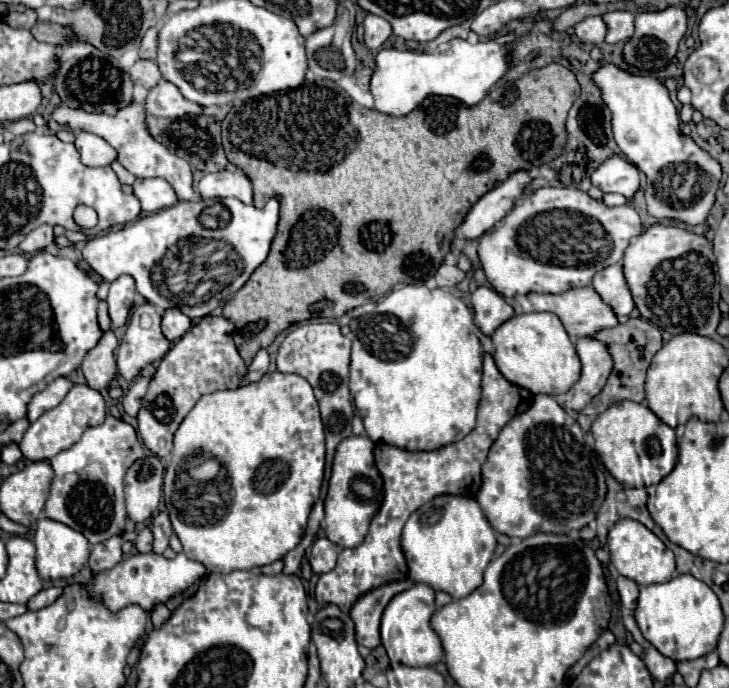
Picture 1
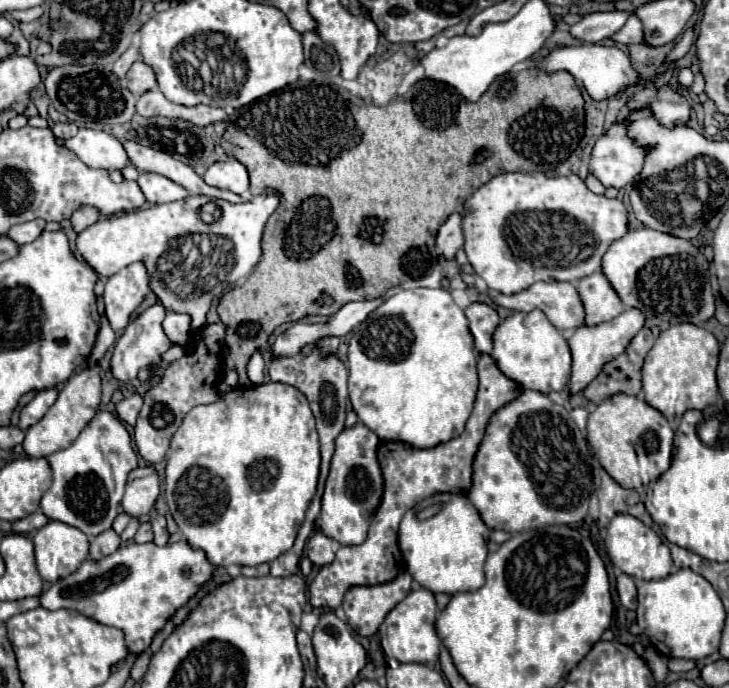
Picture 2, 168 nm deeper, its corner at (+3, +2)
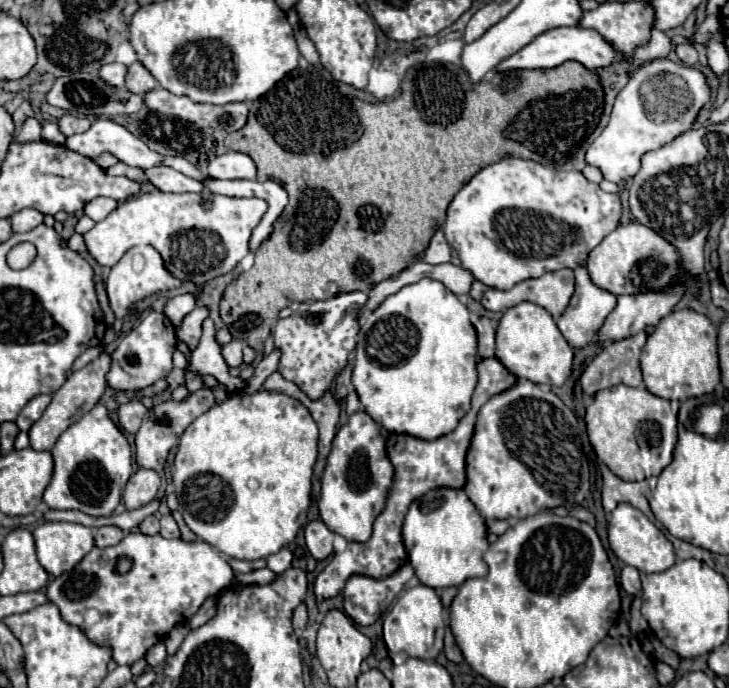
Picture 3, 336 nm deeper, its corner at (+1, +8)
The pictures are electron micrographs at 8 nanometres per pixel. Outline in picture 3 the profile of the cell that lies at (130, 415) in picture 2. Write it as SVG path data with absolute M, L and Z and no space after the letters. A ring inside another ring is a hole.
M132 400L128 404L122 404L118 408L118 418L120 418L120 428L128 434L136 434L140 424L142 424L142 418L146 416L146 408L140 400Z

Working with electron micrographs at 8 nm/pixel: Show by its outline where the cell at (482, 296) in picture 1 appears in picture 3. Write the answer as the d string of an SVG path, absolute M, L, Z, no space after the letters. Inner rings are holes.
M478 318L474 322L474 326L478 332L478 356L480 358L494 356L494 330L496 330L496 326L488 318Z

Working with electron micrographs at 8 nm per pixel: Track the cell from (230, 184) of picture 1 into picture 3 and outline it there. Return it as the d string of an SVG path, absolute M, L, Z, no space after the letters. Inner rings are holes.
M226 152L226 154L210 160L208 174L212 178L224 178L224 180L236 180L236 178L254 180L256 178L256 164L252 162L252 158L248 154Z

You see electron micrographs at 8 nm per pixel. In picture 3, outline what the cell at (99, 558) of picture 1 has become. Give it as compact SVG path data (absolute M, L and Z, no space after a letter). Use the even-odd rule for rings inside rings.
M102 526L102 528L94 528L94 540L98 548L106 548L106 546L116 546L120 540L124 538L124 532L118 526Z

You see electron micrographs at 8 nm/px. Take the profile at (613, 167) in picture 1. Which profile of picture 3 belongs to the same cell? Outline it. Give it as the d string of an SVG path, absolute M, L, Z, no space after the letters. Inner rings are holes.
M656 58L644 64L620 90L612 108L610 122L588 148L586 162L590 166L596 166L602 172L604 180L616 184L626 182L640 170L642 154L662 148L682 132L690 130L700 108L710 102L710 98L710 86L702 70L684 66L682 62L672 62L668 58Z

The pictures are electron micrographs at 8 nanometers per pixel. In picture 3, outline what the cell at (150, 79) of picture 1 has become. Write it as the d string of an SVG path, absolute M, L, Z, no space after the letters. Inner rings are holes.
M134 62L132 66L128 66L126 72L126 88L134 94L146 94L150 90L154 90L158 86L158 82L154 80L154 76L140 64Z

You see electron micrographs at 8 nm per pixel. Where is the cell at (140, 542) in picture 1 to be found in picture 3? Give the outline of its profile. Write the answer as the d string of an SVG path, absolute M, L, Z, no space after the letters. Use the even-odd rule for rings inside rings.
M148 516L148 518L144 518L142 522L140 522L140 532L142 534L150 534L150 536L154 536L154 534L158 534L158 530L160 530L160 522L158 522L158 516Z

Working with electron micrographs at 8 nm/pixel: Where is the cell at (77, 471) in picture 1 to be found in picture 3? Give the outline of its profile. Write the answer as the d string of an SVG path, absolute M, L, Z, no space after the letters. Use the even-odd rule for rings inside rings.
M96 404L76 420L52 448L54 476L44 490L44 502L52 510L80 510L90 516L110 516L120 502L122 488L132 474L132 452L126 436L110 420L108 410Z

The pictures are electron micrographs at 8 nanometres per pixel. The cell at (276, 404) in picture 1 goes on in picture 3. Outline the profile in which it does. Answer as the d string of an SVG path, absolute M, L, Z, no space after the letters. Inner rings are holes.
M266 390L252 396L242 392L230 394L226 402L198 416L180 438L172 480L186 524L198 538L230 558L258 560L276 554L286 544L294 542L300 530L294 522L310 504L310 478L318 456L316 444L318 426L298 400Z

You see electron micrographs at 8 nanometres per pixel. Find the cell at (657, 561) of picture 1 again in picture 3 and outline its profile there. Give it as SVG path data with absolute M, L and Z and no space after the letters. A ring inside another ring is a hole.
M618 504L618 508L608 518L608 540L612 552L628 566L638 568L644 574L652 572L664 572L676 562L676 554L672 548L672 542L658 530L638 508L630 504Z

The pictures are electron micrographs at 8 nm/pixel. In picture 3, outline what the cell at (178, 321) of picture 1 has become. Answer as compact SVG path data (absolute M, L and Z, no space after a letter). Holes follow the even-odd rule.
M196 306L182 322L182 326L176 330L178 340L184 340L192 350L198 346L200 336L202 336L202 322L208 318L208 308L206 306Z

